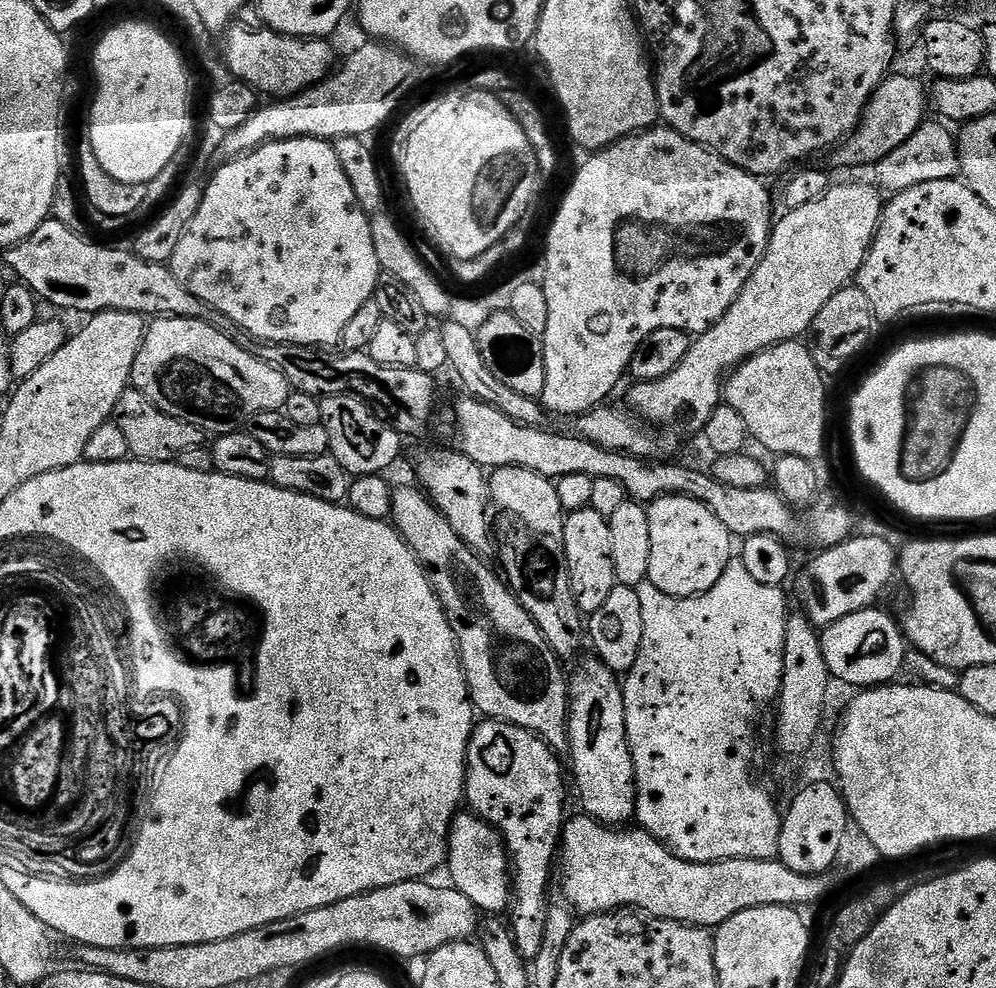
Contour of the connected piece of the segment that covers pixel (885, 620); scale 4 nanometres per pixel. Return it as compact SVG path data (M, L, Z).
M873 606L846 614L820 632L822 658L826 658L828 675L833 681L853 684L853 689L867 690L893 683L904 667L906 641L901 625L883 612L883 607Z

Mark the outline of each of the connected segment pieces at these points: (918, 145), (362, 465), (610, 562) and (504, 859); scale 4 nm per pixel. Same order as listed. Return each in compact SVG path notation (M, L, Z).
M940 122L935 123L921 124L918 130L914 130L914 134L910 134L910 138L906 138L906 142L902 142L902 146L898 146L898 150L890 150L886 158L863 165L858 172L859 183L869 184L881 194L895 194L910 190L910 186L922 186L922 182L957 179L960 176L960 149L957 137L954 132L952 136L951 127Z
M325 396L320 405L326 434L330 434L331 456L338 458L338 462L342 462L344 469L353 477L387 473L387 468L400 456L400 433L379 420L361 400L353 396Z
M591 507L567 513L564 518L564 545L574 602L581 614L597 612L606 598L610 598L610 590L617 585L608 517Z
M461 811L452 821L448 832L446 872L452 875L451 887L466 894L466 898L470 898L472 905L481 913L504 914L509 911L514 884L510 879L510 861L504 839L498 829L471 811Z

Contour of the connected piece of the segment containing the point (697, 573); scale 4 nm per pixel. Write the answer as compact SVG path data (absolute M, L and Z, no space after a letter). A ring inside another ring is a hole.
M663 496L647 505L650 518L650 570L647 583L671 596L700 596L722 578L734 556L734 537L702 502Z

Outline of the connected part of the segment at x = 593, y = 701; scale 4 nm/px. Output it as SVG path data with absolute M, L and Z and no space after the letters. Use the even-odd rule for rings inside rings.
M591 658L576 673L571 673L568 690L568 751L572 756L572 772L580 791L583 815L591 816L599 824L624 826L636 815L636 775L626 734L624 689L617 673L611 672L599 658Z

